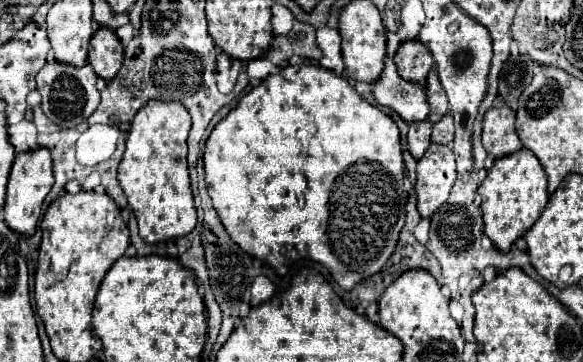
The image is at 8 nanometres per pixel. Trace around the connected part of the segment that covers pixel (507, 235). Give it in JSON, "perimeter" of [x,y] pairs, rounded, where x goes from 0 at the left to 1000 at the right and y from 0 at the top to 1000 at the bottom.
{"perimeter":[[[894,412],[880,428],[859,434],[839,467],[832,500],[818,522],[825,539],[825,583],[832,616],[832,649],[846,666],[846,677],[870,699],[880,671],[911,633],[911,622],[931,588],[942,533],[938,533],[938,483],[931,483],[931,461],[925,461],[925,439],[911,428],[911,417]]]}

